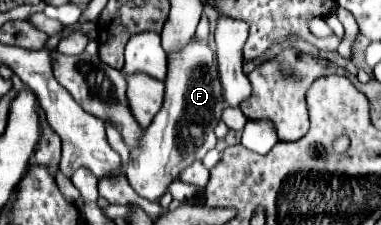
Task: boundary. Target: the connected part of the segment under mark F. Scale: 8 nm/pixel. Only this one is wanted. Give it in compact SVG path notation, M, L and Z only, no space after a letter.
M191 39L183 49L169 53L167 59L165 101L151 125L143 131L139 147L131 151L125 169L129 185L139 197L149 201L157 201L185 167L203 159L205 153L215 147L215 125L221 121L221 113L227 107L219 81L217 55L205 41Z

